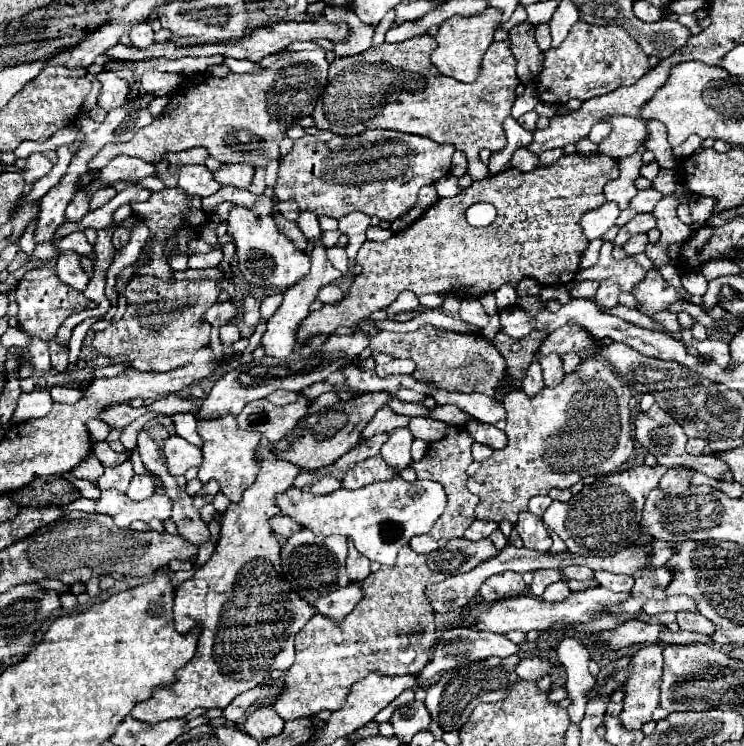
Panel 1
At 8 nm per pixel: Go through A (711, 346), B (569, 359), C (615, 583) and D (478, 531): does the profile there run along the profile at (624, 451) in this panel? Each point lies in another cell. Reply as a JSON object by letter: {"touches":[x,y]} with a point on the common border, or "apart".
{"A":"apart","B":{"touches":[577,367]},"C":"apart","D":{"touches":[487,519]}}

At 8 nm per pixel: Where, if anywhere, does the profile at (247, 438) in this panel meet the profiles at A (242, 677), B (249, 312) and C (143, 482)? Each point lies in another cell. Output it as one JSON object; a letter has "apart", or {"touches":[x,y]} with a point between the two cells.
{"A":{"touches":[249,485]},"B":"apart","C":"apart"}

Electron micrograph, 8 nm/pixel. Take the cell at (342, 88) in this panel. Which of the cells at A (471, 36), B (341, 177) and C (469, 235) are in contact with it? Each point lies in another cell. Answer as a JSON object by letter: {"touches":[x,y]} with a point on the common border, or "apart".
{"A":{"touches":[453,77]},"B":{"touches":[390,129]},"C":{"touches":[480,179]}}

